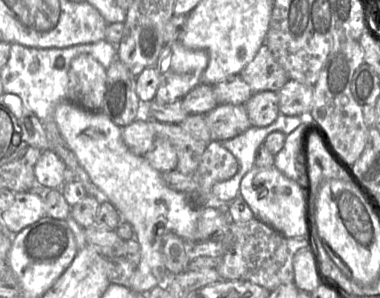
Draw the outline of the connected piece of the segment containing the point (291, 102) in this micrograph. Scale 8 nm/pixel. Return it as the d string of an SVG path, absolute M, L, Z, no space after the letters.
M289 80L277 94L281 114L299 116L311 112L313 86L307 86L295 80Z

